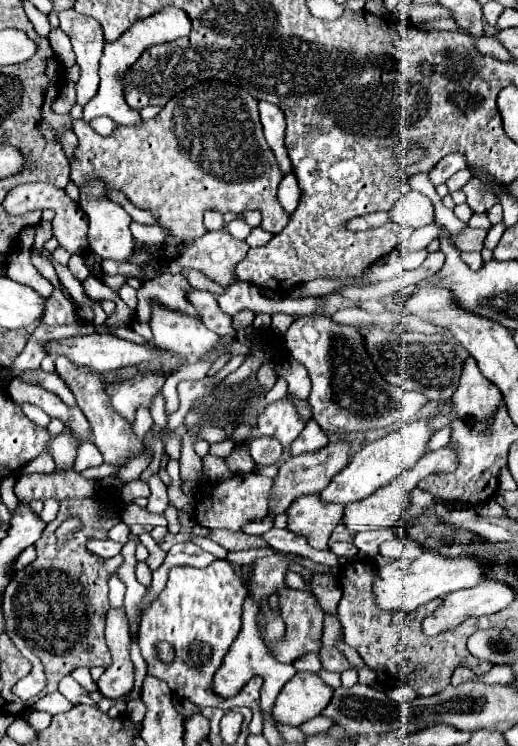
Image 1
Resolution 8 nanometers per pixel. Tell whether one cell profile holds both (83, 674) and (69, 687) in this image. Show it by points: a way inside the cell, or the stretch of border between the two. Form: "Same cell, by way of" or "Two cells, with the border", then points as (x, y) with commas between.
Two cells, with the border (71, 675), (85, 688), (85, 691), (89, 693)

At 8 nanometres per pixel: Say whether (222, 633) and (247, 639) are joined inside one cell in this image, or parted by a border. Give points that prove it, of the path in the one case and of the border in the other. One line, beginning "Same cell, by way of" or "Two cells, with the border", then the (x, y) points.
Two cells, with the border (248, 592), (242, 604), (242, 629), (236, 641), (232, 644), (228, 655), (224, 658), (220, 669), (214, 674), (211, 683), (212, 687)

